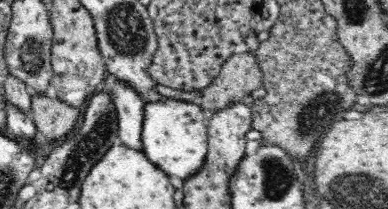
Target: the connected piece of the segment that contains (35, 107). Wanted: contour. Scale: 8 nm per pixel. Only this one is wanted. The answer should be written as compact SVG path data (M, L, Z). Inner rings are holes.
M40 93L31 96L31 102L31 118L40 136L50 141L66 140L80 118L79 108Z

